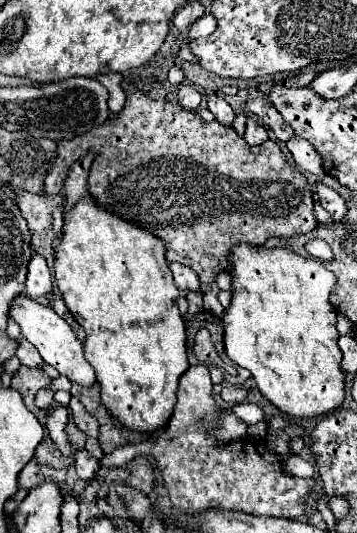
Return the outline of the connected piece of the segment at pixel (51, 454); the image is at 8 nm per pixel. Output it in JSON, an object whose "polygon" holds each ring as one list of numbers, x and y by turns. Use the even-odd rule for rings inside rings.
{"polygon":[[41,441,41,445,35,451,35,461,39,465,49,465,55,469,67,469,69,465,73,465,73,459,63,457,63,453,59,451,59,447,55,447,53,441]]}

